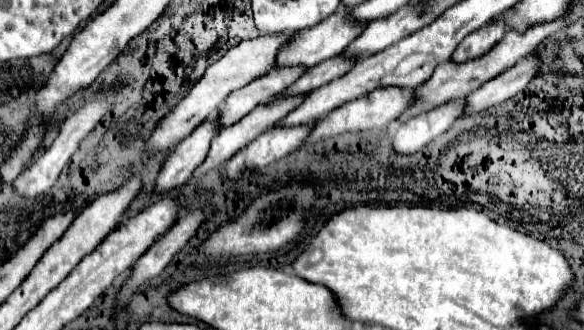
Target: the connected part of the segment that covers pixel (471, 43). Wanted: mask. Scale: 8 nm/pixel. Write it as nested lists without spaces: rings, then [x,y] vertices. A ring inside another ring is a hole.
[[[501,19],[487,23],[483,29],[465,37],[465,41],[455,49],[451,61],[453,63],[467,63],[467,61],[483,57],[503,39],[503,33],[505,33],[505,25]]]

